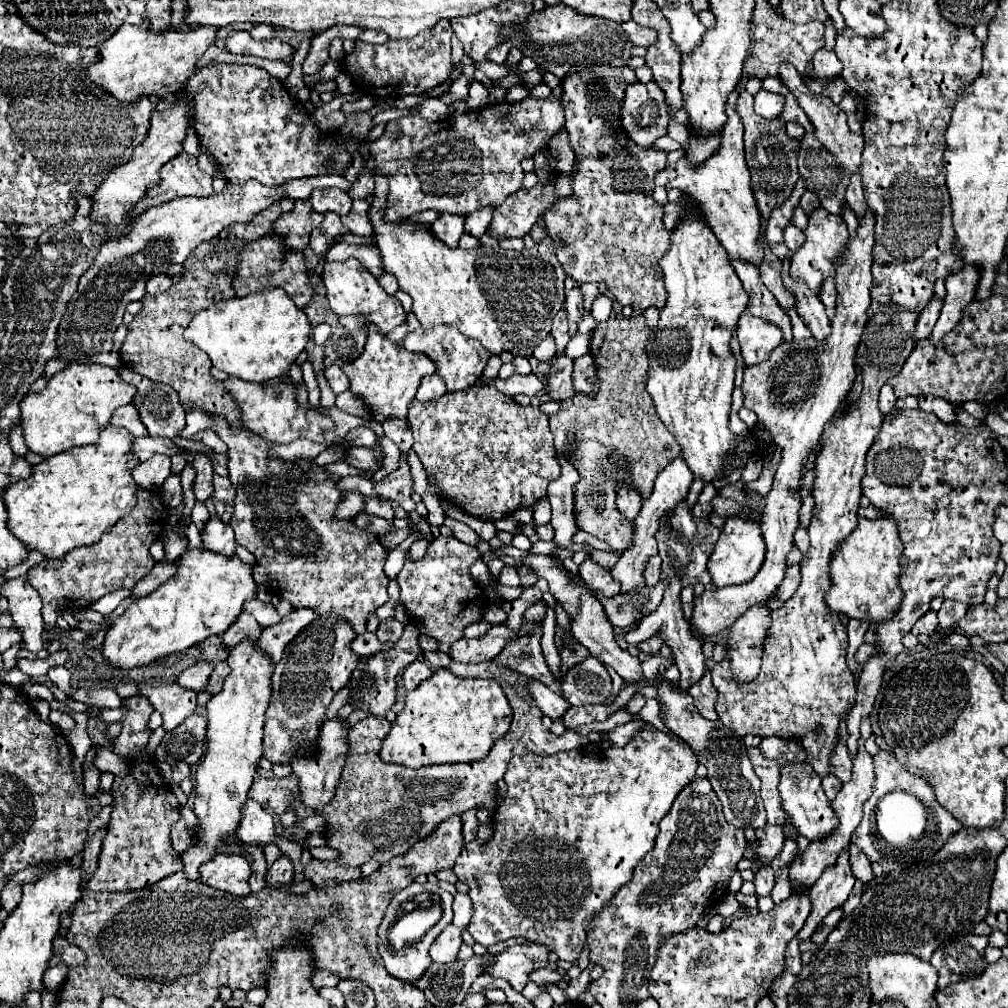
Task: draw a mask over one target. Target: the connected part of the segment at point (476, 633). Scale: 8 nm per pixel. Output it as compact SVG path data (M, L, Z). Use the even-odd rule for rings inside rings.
M482 620L481 622L473 623L464 630L464 636L467 638L478 638L491 628L491 624Z

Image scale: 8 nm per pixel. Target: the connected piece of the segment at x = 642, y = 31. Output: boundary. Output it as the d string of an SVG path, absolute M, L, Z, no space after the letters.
M633 20L623 24L623 32L633 46L649 46L649 44L653 44L653 40L657 40L657 34L653 32L653 28L641 28Z

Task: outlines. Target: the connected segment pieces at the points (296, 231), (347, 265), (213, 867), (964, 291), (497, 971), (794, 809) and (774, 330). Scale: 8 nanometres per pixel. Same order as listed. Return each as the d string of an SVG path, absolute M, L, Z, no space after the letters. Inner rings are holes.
M295 200L295 206L291 212L275 220L273 234L281 234L283 250L285 252L303 252L309 244L309 234L315 226L321 224L321 216L317 216L309 208L309 200Z
M349 258L345 262L327 262L323 268L323 284L327 288L327 300L333 310L333 314L363 314L367 316L365 324L373 323L381 334L387 334L406 321L401 302L395 296L389 296L377 282L375 276L371 276L355 258Z
M217 854L213 860L201 864L199 880L211 888L229 892L233 896L249 896L251 866L241 854Z
M969 264L961 272L949 276L945 280L947 296L945 296L945 302L941 308L941 316L931 334L933 340L941 340L941 336L945 336L945 332L953 330L957 320L961 318L961 308L965 308L965 304L969 304L969 300L975 298L977 278L979 278L977 266Z
M515 944L509 950L495 954L495 964L489 966L487 972L495 978L505 978L513 990L521 992L531 980L531 974L549 964L549 952L551 950L543 944Z
M791 762L781 768L781 780L779 780L779 794L781 794L781 806L785 814L789 816L789 822L797 828L799 834L807 836L809 840L817 840L825 836L825 832L831 832L831 828L837 826L837 816L831 810L831 802L827 800L823 788L821 788L821 776L815 774L811 764L807 762Z
M743 312L739 318L737 340L745 364L755 366L761 360L767 360L769 352L783 342L783 332L779 326L767 320L757 320L755 316L749 316L749 312Z

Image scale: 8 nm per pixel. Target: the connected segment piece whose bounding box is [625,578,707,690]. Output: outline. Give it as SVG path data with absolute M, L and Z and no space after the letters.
M673 578L669 580L667 588L665 588L665 594L663 594L663 600L661 604L657 606L657 610L653 610L649 616L645 616L641 620L641 624L637 628L633 628L625 640L627 644L639 644L643 640L647 640L649 636L653 634L661 634L661 638L665 640L665 644L669 644L669 648L673 650L673 656L675 656L675 666L679 668L681 672L681 678L679 678L679 686L683 690L689 690L695 682L699 682L705 672L707 672L707 662L705 662L705 656L701 652L701 642L699 640L693 640L693 636L689 636L689 626L687 626L687 620L683 618L683 608L681 608L681 580Z

